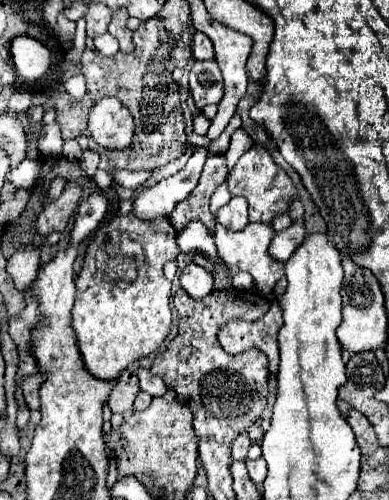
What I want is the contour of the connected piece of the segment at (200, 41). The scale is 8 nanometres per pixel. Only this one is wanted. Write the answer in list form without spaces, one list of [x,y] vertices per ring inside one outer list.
[[[203,32],[193,34],[193,56],[197,60],[211,60],[215,56],[211,40],[207,34],[203,34]]]

